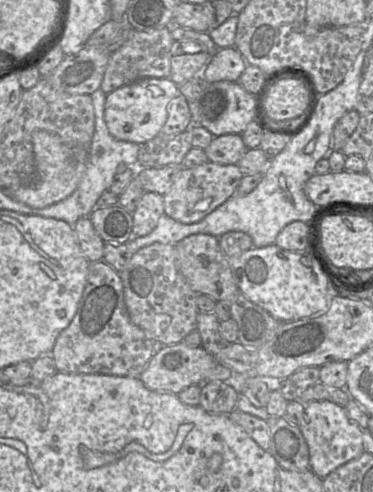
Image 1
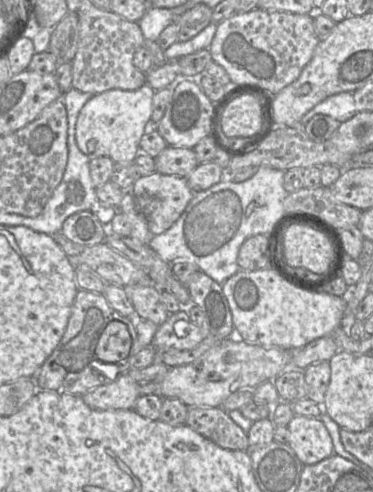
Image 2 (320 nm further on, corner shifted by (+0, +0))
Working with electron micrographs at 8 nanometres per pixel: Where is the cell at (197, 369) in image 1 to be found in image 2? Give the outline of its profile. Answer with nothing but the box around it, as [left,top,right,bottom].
[82,373,140,410]

